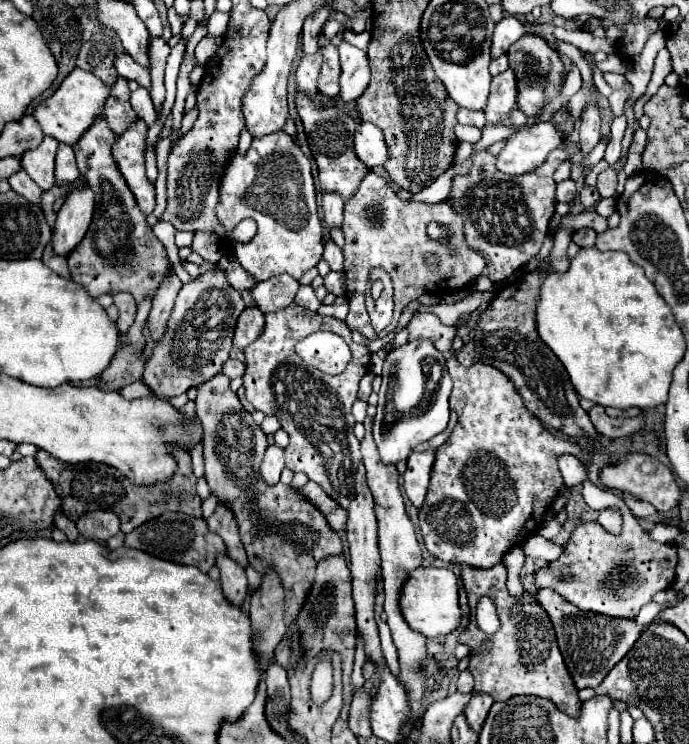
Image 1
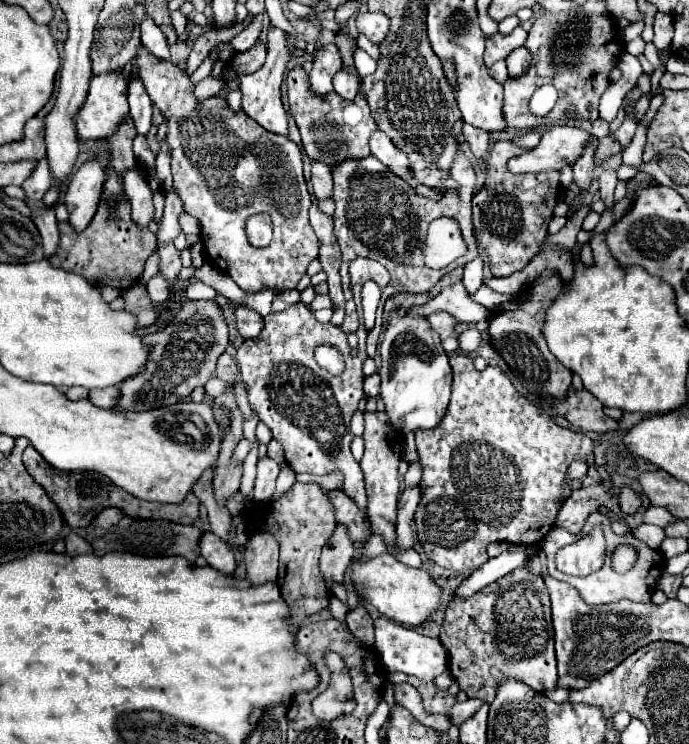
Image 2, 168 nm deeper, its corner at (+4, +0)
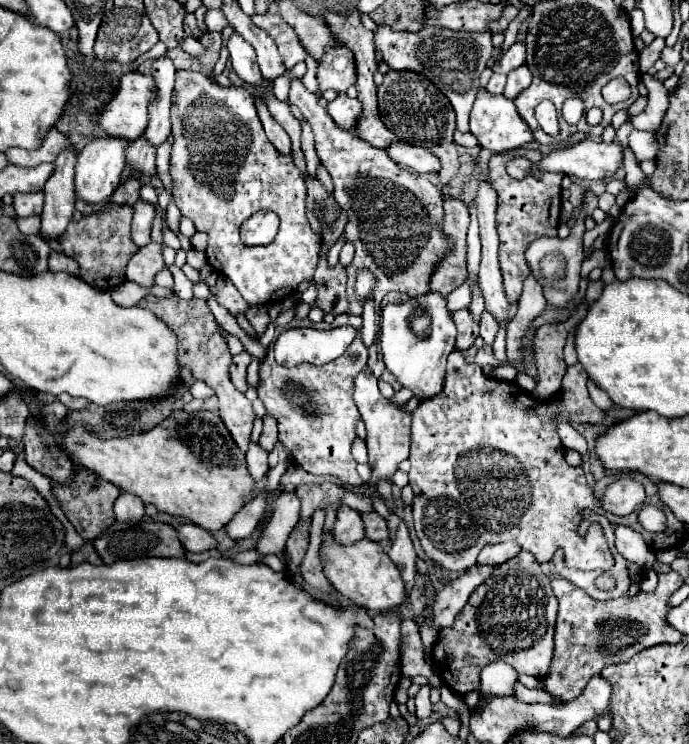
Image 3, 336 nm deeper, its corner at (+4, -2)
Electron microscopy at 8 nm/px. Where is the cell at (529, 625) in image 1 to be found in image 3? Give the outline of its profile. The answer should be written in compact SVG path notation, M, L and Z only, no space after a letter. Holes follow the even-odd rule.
M521 550L515 558L503 562L489 582L481 584L469 598L465 610L455 618L455 624L439 632L437 648L433 646L433 666L435 672L441 676L441 680L457 694L467 694L473 690L479 690L479 674L481 670L497 660L505 660L511 664L519 674L529 676L545 676L549 672L549 664L553 658L553 628L555 628L555 616L557 616L557 598L549 586L549 578L541 572L539 562L533 558L533 554Z

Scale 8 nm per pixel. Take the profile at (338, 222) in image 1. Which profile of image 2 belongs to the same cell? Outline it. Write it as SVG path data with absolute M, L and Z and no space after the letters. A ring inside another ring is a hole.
M311 162L311 184L317 200L333 196L331 168L325 162Z

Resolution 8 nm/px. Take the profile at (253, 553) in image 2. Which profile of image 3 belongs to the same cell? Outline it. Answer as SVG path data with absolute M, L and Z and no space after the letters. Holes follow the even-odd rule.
M293 492L279 494L275 498L271 518L263 526L263 532L257 540L255 550L261 556L281 554L285 550L287 536L291 534L291 530L295 528L297 522L299 522L299 498Z

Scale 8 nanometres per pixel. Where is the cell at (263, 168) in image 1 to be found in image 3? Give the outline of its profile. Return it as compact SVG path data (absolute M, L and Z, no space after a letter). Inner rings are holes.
M177 70L177 82L175 82L175 88L173 88L173 94L175 94L175 100L171 104L171 122L173 122L173 128L171 128L171 136L173 136L173 148L171 148L171 180L173 180L173 198L175 198L175 204L177 208L181 210L183 216L187 216L189 220L193 220L197 232L205 232L209 236L209 244L207 244L207 262L209 266L227 276L235 288L241 292L241 296L251 302L251 304L277 304L289 296L293 296L297 292L297 286L299 282L303 280L311 280L313 274L315 274L315 268L317 268L317 262L319 262L319 250L321 250L321 238L317 238L317 234L313 234L313 228L309 226L309 220L307 220L307 214L305 214L305 180L303 176L299 174L299 170L295 168L293 164L293 158L291 156L283 156L283 154L277 154L277 150L273 150L273 144L265 138L265 132L263 132L263 126L261 126L261 120L257 116L257 110L253 106L253 96L241 88L241 86L231 86L231 88L223 88L219 86L215 80L199 74L199 72L191 72L191 70ZM259 210L271 210L279 216L281 220L281 226L279 226L279 238L275 238L269 246L253 246L249 248L247 244L241 242L239 238L239 226L249 218L253 216L255 212Z

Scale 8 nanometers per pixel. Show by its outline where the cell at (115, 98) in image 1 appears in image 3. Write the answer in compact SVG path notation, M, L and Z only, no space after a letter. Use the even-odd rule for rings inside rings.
M127 178L127 180L121 182L119 188L113 192L111 200L113 200L115 204L129 204L129 206L131 206L131 204L139 198L139 188L141 188L139 180Z

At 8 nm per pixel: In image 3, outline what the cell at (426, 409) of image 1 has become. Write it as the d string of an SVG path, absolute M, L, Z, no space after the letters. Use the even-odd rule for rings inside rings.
M437 292L411 298L405 304L387 304L381 312L379 346L381 346L383 362L387 370L395 376L395 380L403 388L409 388L413 396L421 398L421 402L441 394L443 382L445 382L445 362L449 352L455 346L455 336L457 336L457 330L449 310L445 308L445 298ZM423 314L429 316L431 324L423 334L415 334L411 330L411 322Z

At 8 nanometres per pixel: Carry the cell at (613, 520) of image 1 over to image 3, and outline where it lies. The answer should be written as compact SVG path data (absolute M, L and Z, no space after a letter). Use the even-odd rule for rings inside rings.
M615 526L615 546L619 554L623 554L629 562L639 564L641 568L651 568L655 554L649 554L649 546L643 536L627 526Z

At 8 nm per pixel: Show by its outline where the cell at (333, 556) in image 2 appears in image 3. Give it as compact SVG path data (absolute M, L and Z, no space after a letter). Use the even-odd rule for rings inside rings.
M341 506L337 510L337 520L333 526L333 538L337 538L337 542L351 546L353 542L359 542L363 538L363 522L357 510L349 508L349 506Z

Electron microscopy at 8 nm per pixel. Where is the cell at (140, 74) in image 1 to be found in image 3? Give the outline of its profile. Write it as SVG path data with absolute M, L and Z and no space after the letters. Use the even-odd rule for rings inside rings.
M145 134L129 142L127 162L143 174L155 174L155 148L149 146L149 142L145 142Z

